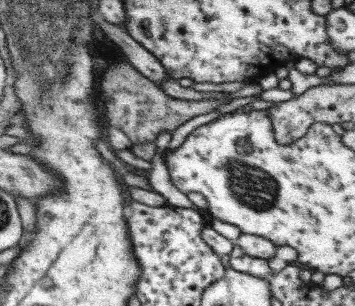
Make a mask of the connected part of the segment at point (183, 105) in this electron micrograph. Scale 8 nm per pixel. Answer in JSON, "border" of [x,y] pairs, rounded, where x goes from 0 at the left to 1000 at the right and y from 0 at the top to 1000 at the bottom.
{"border":[[[324,203],[279,255],[276,291],[285,333],[299,353],[307,412],[352,435],[372,471],[439,461],[456,431],[482,441],[504,412],[544,389],[606,363],[645,333],[623,327],[515,330],[476,317],[465,297],[417,252],[397,245],[366,206]]]}

